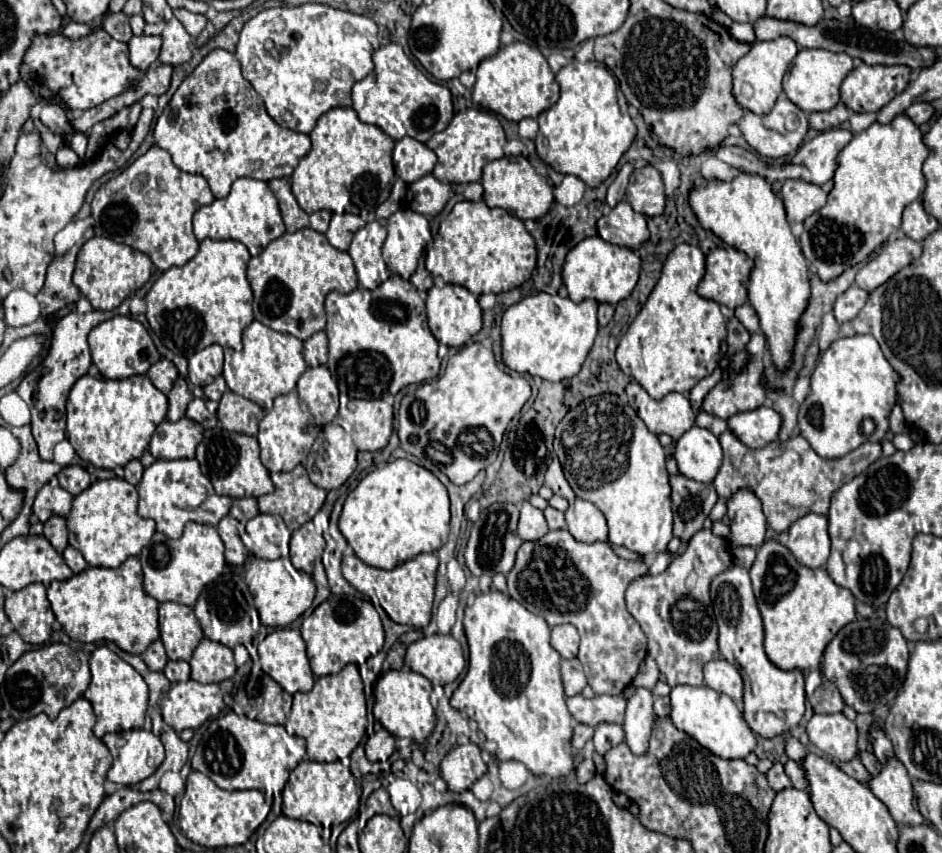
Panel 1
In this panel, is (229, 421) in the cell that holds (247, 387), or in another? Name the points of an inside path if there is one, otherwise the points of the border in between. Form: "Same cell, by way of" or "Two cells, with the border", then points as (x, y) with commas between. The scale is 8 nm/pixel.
Two cells, with the border (227, 390), (233, 391), (234, 393), (242, 395), (242, 397), (246, 397), (246, 399), (250, 399), (250, 401), (257, 403), (266, 413)

